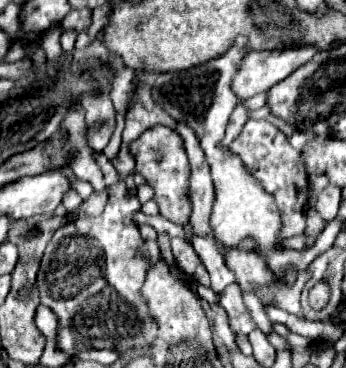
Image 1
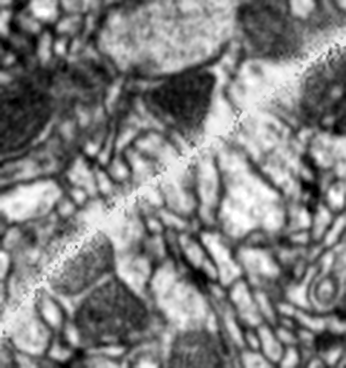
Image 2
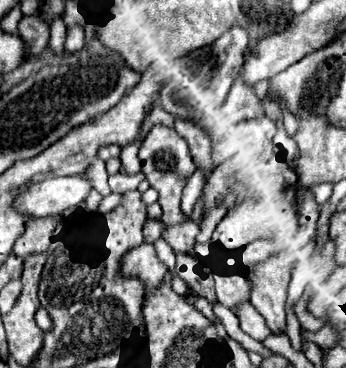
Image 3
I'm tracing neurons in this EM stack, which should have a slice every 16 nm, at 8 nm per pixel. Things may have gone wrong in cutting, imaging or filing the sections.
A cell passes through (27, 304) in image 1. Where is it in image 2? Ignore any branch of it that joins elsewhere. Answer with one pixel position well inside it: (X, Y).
(28, 331)

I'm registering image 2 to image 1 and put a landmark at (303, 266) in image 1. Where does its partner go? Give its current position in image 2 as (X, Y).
(310, 260)

